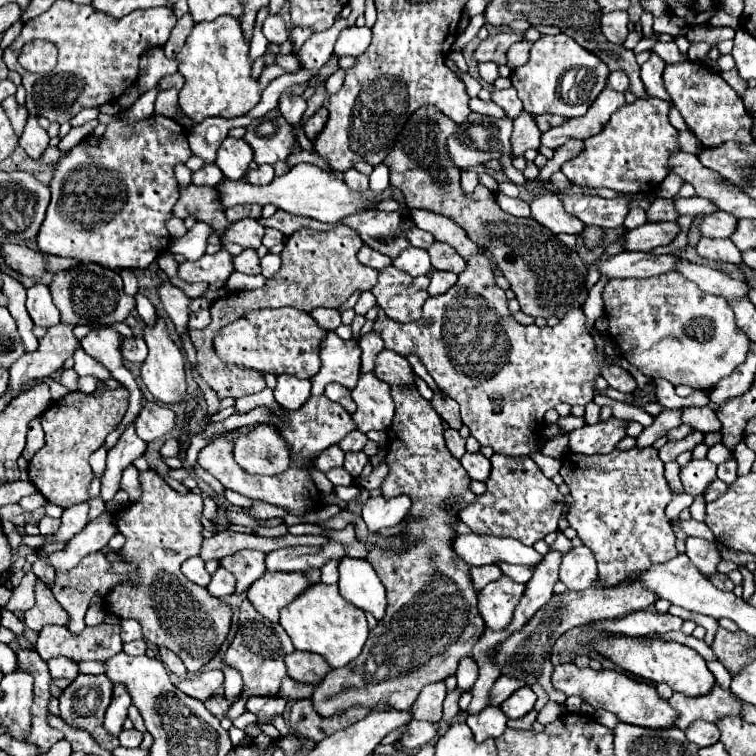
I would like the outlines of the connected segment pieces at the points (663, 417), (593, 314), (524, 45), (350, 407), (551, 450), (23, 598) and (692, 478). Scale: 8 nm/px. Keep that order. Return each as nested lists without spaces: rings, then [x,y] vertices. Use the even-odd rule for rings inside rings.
[[[672,409],[672,411],[662,411],[654,423],[644,429],[644,433],[636,439],[638,441],[638,447],[644,449],[644,447],[650,447],[656,439],[664,437],[668,433],[668,429],[674,429],[682,423],[682,409]]]
[[[601,277],[599,281],[589,290],[588,298],[583,305],[583,312],[586,315],[586,331],[595,325],[596,319],[604,314],[604,303],[602,291],[608,283],[607,277]]]
[[[520,41],[520,43],[516,43],[516,45],[512,45],[510,49],[508,49],[508,67],[510,69],[516,69],[516,67],[520,67],[520,65],[524,65],[526,61],[528,61],[528,51],[530,51],[530,41]]]
[[[332,383],[332,385],[328,385],[328,389],[324,391],[324,395],[326,395],[330,401],[340,403],[348,413],[354,413],[354,411],[356,411],[356,403],[352,401],[350,391],[344,389],[344,385],[336,385],[336,383]]]
[[[565,433],[547,441],[540,450],[541,453],[552,458],[562,458],[562,455],[568,450],[569,438],[567,436],[568,434]]]
[[[34,573],[24,575],[20,585],[12,591],[12,597],[10,597],[10,601],[6,603],[4,609],[12,611],[12,613],[28,611],[34,605],[34,585],[36,585],[36,581],[38,581],[38,577]]]
[[[692,459],[682,467],[680,479],[684,483],[684,491],[690,493],[692,497],[704,495],[706,487],[716,479],[716,465],[708,459]]]

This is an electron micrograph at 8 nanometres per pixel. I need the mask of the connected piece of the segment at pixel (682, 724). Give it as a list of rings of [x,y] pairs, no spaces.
[[[718,683],[712,687],[712,693],[700,697],[686,697],[682,693],[674,693],[668,703],[680,711],[680,719],[676,721],[678,729],[686,729],[696,719],[716,723],[730,715],[742,715],[742,703]]]

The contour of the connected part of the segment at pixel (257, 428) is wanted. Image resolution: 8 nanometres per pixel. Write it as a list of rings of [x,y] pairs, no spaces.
[[[256,423],[248,435],[234,439],[234,461],[252,475],[280,475],[290,467],[290,447],[276,427]]]

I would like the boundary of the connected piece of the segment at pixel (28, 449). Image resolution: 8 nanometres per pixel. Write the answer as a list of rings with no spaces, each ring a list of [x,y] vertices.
[[[36,417],[34,421],[30,421],[28,439],[26,439],[26,447],[24,447],[22,457],[30,461],[36,453],[36,449],[40,449],[40,447],[44,447],[44,431],[42,431],[42,425],[40,425],[40,417]]]

